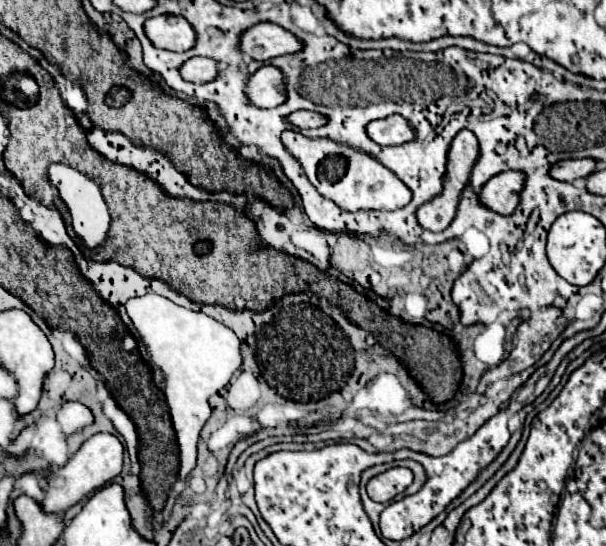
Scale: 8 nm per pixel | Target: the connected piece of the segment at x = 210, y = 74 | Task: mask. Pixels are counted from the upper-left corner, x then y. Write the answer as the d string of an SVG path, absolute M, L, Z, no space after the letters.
M191 58L181 66L181 76L189 82L195 84L205 84L205 82L213 82L213 78L217 78L217 62L213 62L213 58Z

